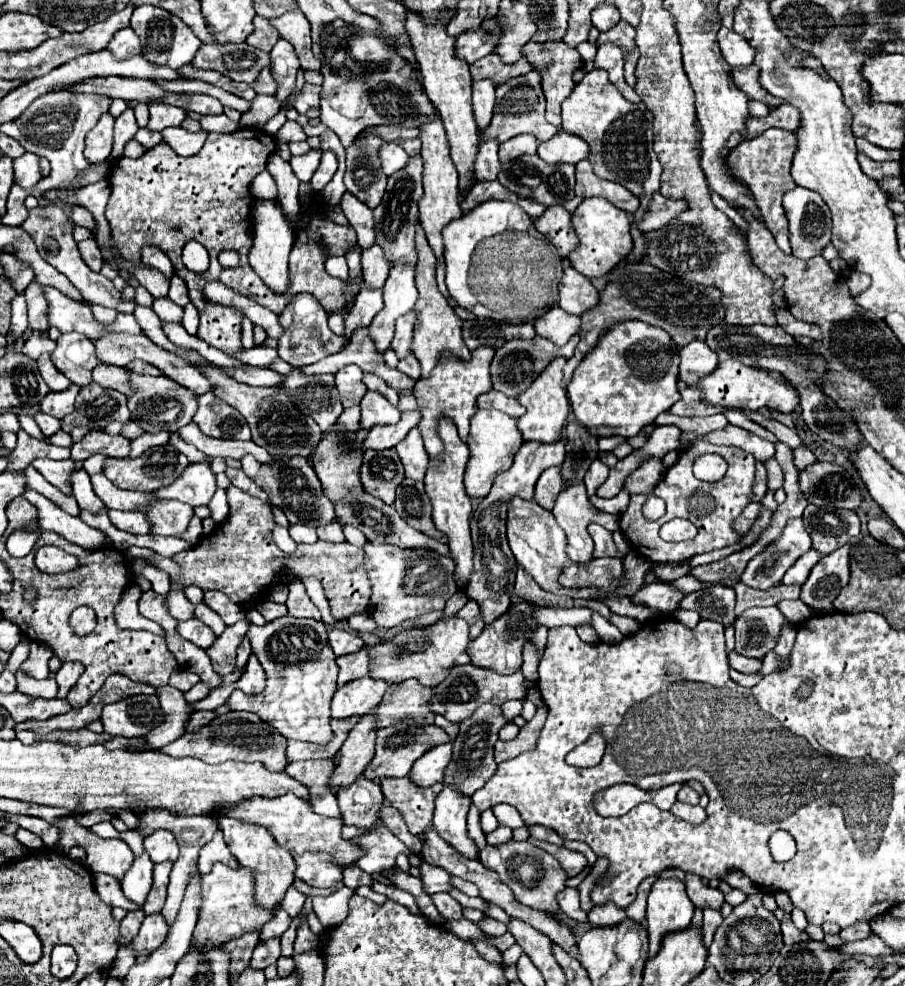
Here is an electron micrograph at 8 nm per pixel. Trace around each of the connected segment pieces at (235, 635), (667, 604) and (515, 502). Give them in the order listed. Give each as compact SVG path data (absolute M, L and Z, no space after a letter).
M242 619L234 625L228 625L224 629L222 635L218 635L214 639L214 643L206 649L206 653L212 659L212 667L218 675L228 675L234 671L234 663L236 663L236 649L242 643L242 639L246 637L248 631L248 621Z
M650 583L642 585L630 599L636 605L646 605L656 611L674 611L676 603L680 603L682 597L684 593L668 587L666 583Z
M518 497L512 499L510 507L508 507L506 527L508 527L508 543L510 543L510 549L512 549L518 565L522 565L526 575L530 575L544 591L550 591L555 595L568 595L572 599L594 599L594 597L606 595L595 587L591 587L591 589L567 589L558 583L558 577L564 569L564 563L568 561L566 535L558 527L554 515L550 511L542 509L536 501L524 501Z

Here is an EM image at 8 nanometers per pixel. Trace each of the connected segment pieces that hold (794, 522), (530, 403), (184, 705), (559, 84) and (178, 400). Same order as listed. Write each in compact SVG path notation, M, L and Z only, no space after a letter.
M790 519L780 541L772 543L764 549L764 553L756 555L748 563L742 575L742 583L754 589L770 589L782 583L784 573L802 557L806 551L812 549L812 539L804 529L802 519Z
M554 359L548 365L548 371L544 371L544 375L540 375L532 383L532 387L528 387L528 391L524 391L518 397L518 401L526 407L526 413L518 419L524 441L538 441L538 443L558 443L560 441L564 425L568 421L568 411L570 411L568 395L566 395L566 389L562 387L564 363L566 363L564 359Z
M164 685L156 689L156 695L160 699L160 707L164 711L164 721L158 725L158 729L152 729L146 737L146 743L152 749L160 749L172 741L176 741L184 731L190 715L194 713L192 705L184 699L184 693L176 687Z
M530 41L530 43L524 45L524 57L530 59L530 63L542 75L542 87L544 87L544 95L546 95L546 119L548 119L548 123L560 127L560 105L562 105L564 99L568 99L568 95L576 87L572 75L574 75L574 71L578 71L582 67L580 53L574 47L566 45L564 41L544 41L544 43Z
M124 369L132 387L132 395L128 397L128 409L132 413L132 421L138 423L144 431L168 431L174 433L186 423L192 421L196 413L196 393L188 391L186 387L178 385L176 381L168 377L150 377L150 375L140 375L136 371Z

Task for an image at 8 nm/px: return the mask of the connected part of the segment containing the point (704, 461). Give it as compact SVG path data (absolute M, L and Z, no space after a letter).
M700 455L694 463L694 475L701 481L713 483L719 481L726 473L727 463L722 455Z

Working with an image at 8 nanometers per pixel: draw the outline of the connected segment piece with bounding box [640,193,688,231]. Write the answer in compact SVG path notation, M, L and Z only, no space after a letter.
M656 193L656 199L652 199L652 211L648 213L648 219L644 219L644 223L640 223L642 231L658 231L662 227L666 227L674 217L678 217L680 213L684 213L688 209L688 203L682 199L668 199L662 197L660 193Z

